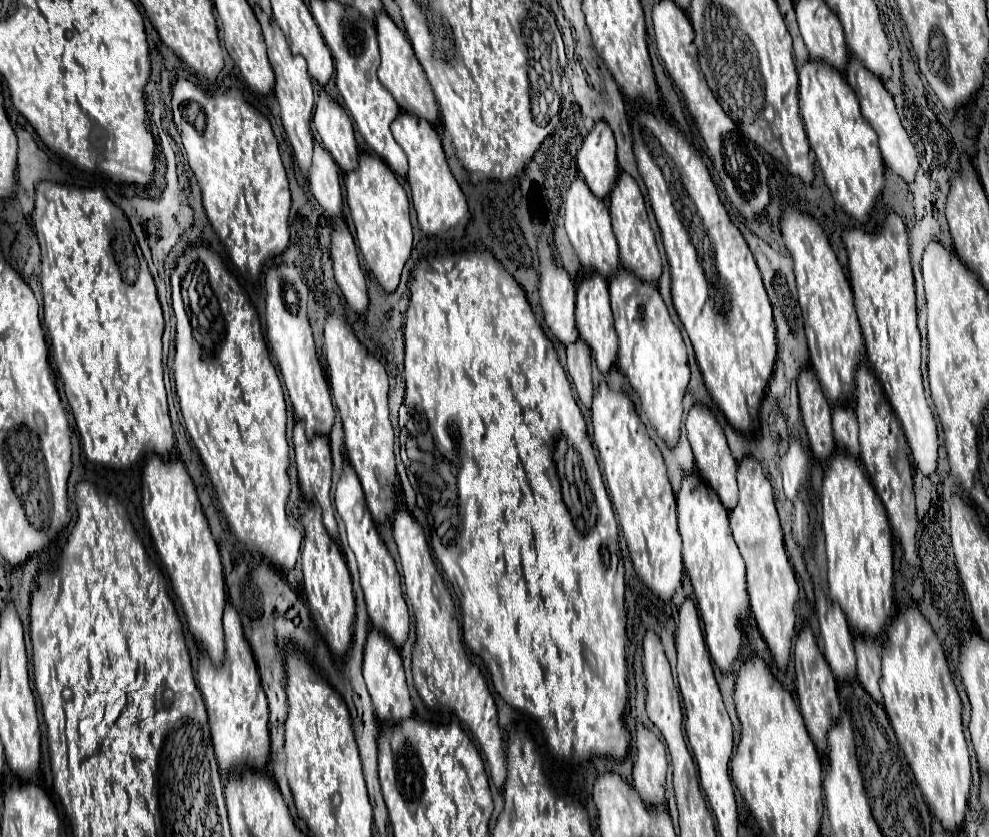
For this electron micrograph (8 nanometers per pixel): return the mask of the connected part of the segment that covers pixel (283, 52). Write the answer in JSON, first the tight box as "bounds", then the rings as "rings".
{"bounds":[253,8,313,174],"rings":[[[253,8],[255,16],[263,28],[263,36],[267,42],[267,52],[269,52],[269,62],[273,66],[273,72],[277,76],[275,82],[275,96],[279,100],[281,106],[281,122],[283,128],[287,132],[287,138],[293,146],[293,154],[295,154],[295,162],[301,168],[301,172],[305,174],[309,170],[311,164],[311,156],[313,156],[313,136],[311,136],[311,116],[313,116],[313,86],[311,86],[311,78],[307,72],[307,62],[303,56],[293,54],[289,48],[289,42],[285,40],[281,28],[277,26],[275,20],[271,20],[265,12],[261,12],[261,8]]]}

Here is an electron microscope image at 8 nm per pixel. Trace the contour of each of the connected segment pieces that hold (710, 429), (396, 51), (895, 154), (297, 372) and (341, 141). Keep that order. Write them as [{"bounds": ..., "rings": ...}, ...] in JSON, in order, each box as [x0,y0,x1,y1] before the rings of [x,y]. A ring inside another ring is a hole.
[{"bounds":[685,402,737,510],"rings":[[[699,402],[693,404],[693,408],[689,410],[687,420],[685,420],[685,428],[687,428],[689,442],[691,442],[691,448],[693,448],[693,454],[695,454],[695,466],[699,470],[701,478],[719,494],[723,506],[727,510],[731,510],[737,504],[737,480],[735,480],[737,462],[731,456],[731,450],[729,450],[727,438],[723,434],[723,428],[719,426],[713,412],[705,404],[699,404]]]},{"bounds":[377,10,439,124],"rings":[[[381,10],[377,14],[377,38],[379,38],[379,50],[381,50],[381,66],[377,70],[377,76],[379,76],[381,84],[393,94],[393,98],[401,106],[401,110],[413,112],[419,118],[425,118],[433,124],[439,118],[439,108],[437,108],[431,84],[429,84],[429,80],[427,80],[427,76],[425,76],[425,72],[413,52],[411,42],[397,28],[393,18],[385,10]]]},{"bounds":[845,56,919,182],"rings":[[[855,56],[849,58],[849,64],[847,64],[847,70],[845,70],[845,78],[849,82],[849,86],[855,90],[859,102],[861,102],[861,112],[865,116],[865,120],[873,126],[873,130],[877,132],[879,136],[879,148],[881,148],[881,154],[883,154],[883,160],[885,164],[895,172],[899,174],[905,182],[913,182],[915,180],[915,172],[919,168],[919,160],[917,160],[917,154],[915,154],[915,146],[911,144],[909,140],[909,134],[905,132],[901,120],[899,120],[899,114],[895,110],[895,102],[891,98],[891,94],[887,92],[887,88],[883,86],[881,78],[873,76],[873,72],[869,72],[865,68],[865,64],[861,64],[861,60],[857,60]]]},{"bounds":[265,268,335,436],"rings":[[[271,268],[267,272],[265,290],[267,290],[267,340],[269,340],[269,346],[273,350],[277,364],[281,368],[281,376],[285,380],[295,416],[305,420],[307,434],[327,436],[331,432],[331,426],[333,426],[335,408],[331,406],[331,390],[329,390],[329,384],[325,380],[319,358],[317,358],[315,340],[313,340],[309,320],[305,316],[301,316],[301,310],[305,310],[305,306],[301,308],[301,304],[299,304],[299,310],[293,314],[291,308],[285,304],[285,300],[283,300],[283,278],[279,276],[279,268]]]},{"bounds":[313,92,357,172],"rings":[[[321,92],[313,116],[315,130],[321,138],[325,150],[331,152],[333,160],[343,172],[351,172],[357,166],[357,142],[353,122],[347,112],[331,98],[327,92]]]}]

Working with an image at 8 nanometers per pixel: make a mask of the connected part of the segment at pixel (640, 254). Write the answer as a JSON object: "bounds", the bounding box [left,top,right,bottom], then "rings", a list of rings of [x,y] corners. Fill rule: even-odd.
{"bounds":[609,172,661,282],"rings":[[[627,172],[619,174],[617,184],[609,194],[609,210],[611,210],[611,220],[613,220],[613,232],[619,242],[619,254],[621,254],[623,268],[633,272],[635,276],[639,276],[645,282],[657,282],[657,278],[661,276],[661,256],[657,250],[655,234],[653,234],[649,218],[647,218],[643,194],[641,194],[637,182]]]}

